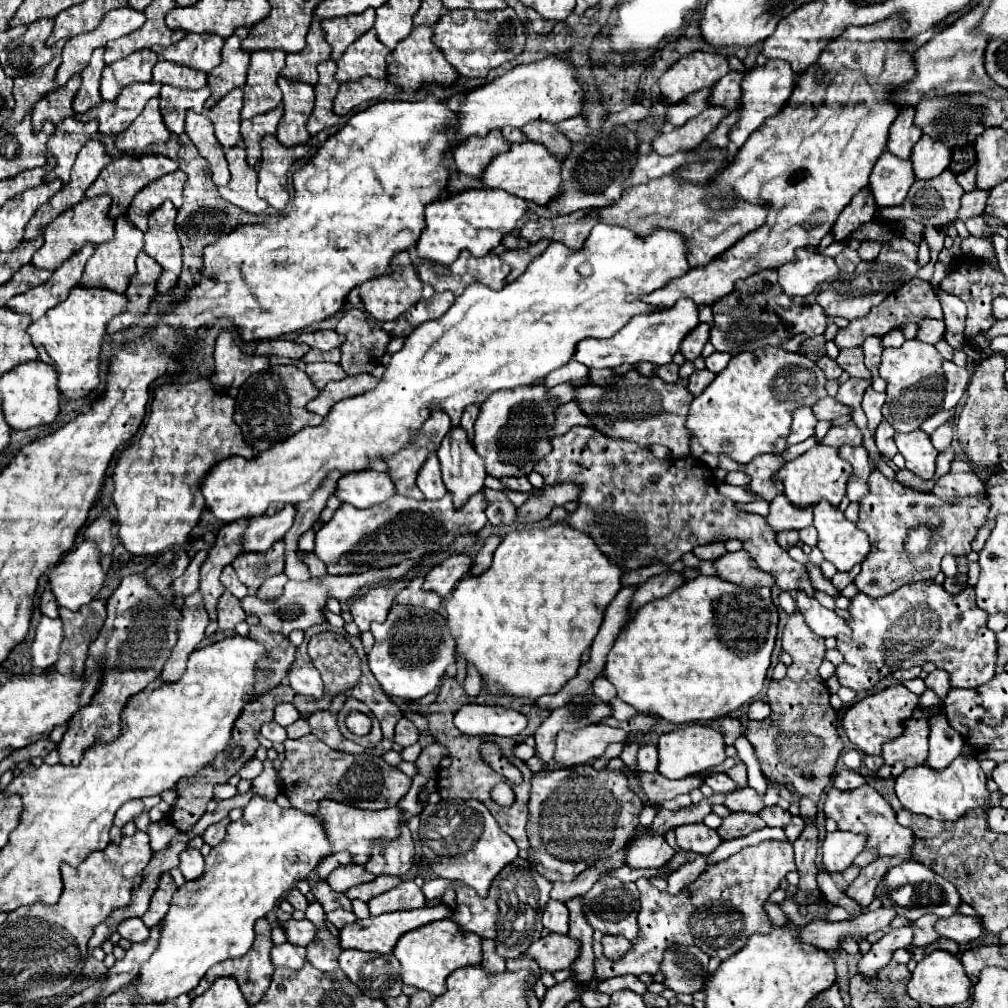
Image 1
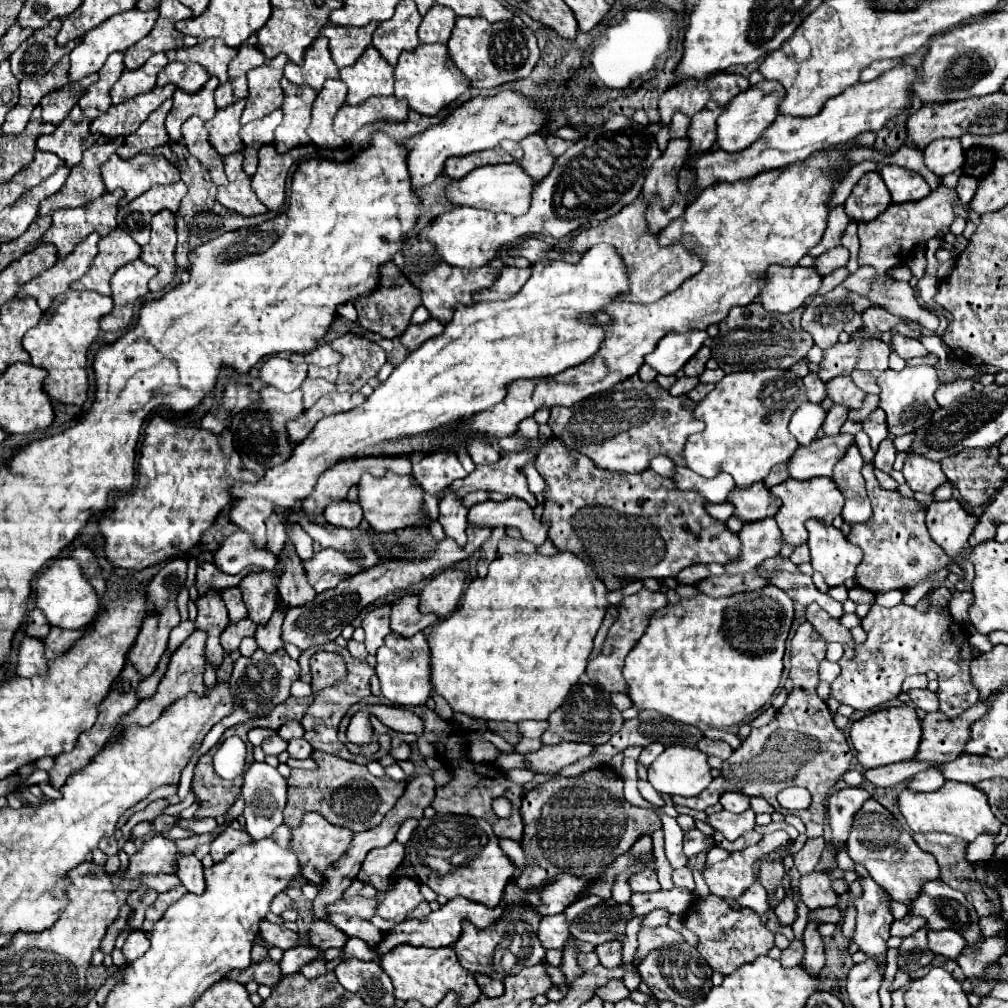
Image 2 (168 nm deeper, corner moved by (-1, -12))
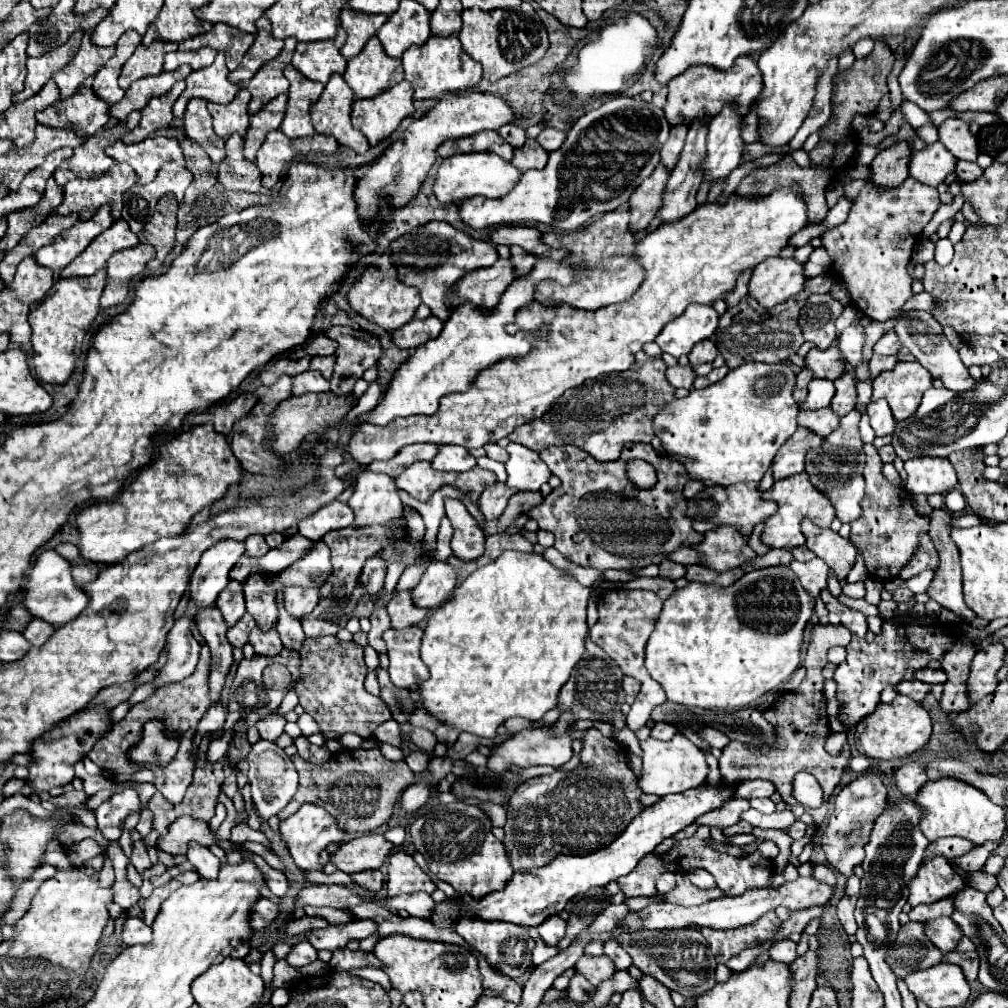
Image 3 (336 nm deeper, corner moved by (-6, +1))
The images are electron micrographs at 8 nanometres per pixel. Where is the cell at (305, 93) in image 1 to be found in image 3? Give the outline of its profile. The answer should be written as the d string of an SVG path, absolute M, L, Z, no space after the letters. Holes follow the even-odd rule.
M291 64L285 66L285 76L289 80L289 102L287 112L281 124L281 132L289 138L301 138L301 136L313 136L313 124L309 118L309 106L315 102L315 96L321 96L323 84L313 82L299 74Z

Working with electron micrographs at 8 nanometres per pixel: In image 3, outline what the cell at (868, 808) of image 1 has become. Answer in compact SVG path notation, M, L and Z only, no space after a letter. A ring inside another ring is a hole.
M929 856L919 864L917 874L909 880L909 904L929 904L941 898L949 898L953 892L961 890L965 882L953 872L943 856Z

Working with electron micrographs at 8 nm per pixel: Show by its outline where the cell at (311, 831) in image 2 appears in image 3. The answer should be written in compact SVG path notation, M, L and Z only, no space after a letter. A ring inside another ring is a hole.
M303 804L293 816L289 816L287 820L283 820L279 824L279 830L281 830L281 836L289 848L295 864L303 870L323 870L323 866L319 862L319 852L323 852L327 848L327 844L331 844L331 842L341 844L347 838L345 830L339 828L337 818L329 816L329 812L317 804Z

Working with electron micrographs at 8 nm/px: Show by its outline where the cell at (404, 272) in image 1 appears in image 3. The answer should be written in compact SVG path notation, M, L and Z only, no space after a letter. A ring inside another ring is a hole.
M389 250L379 254L369 264L369 268L365 268L365 272L357 278L355 286L349 290L347 298L349 298L349 304L355 312L359 312L369 322L373 322L373 324L377 324L377 326L381 326L383 330L389 330L389 332L401 328L403 324L407 324L413 318L417 306L421 304L419 290L413 288L413 286L403 284L397 278L397 268L391 262L391 252Z

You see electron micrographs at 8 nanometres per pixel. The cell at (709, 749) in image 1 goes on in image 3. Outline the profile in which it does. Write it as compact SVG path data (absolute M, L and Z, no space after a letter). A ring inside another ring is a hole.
M675 734L667 742L657 742L653 738L647 738L645 742L641 742L641 748L643 748L643 776L639 778L639 786L643 792L665 796L705 784L709 774L705 754L685 734Z

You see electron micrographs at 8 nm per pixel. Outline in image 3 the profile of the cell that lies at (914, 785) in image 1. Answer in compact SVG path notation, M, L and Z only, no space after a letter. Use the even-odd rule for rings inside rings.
M939 778L933 782L925 782L915 800L923 810L921 832L929 842L943 836L961 836L979 846L983 842L999 841L1007 828L1005 810L989 802L989 798L985 798L985 794L981 794L981 790L977 790L975 786L969 786L967 782L957 778Z

